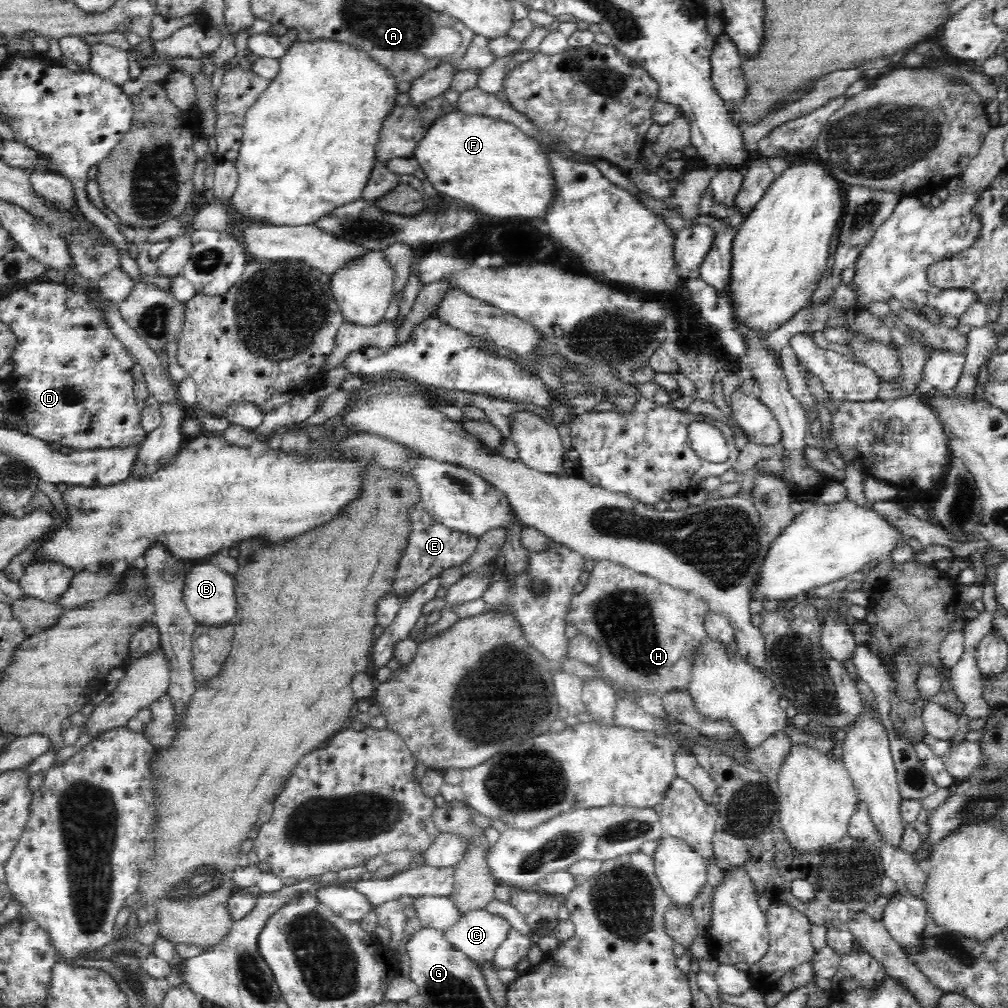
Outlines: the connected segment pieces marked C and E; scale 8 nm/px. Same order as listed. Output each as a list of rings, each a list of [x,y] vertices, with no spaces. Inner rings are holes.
[[[476,909],[462,914],[456,924],[442,928],[442,935],[456,950],[461,950],[478,965],[488,964],[496,968],[496,948],[510,928],[510,923],[500,915]]]
[[[421,500],[408,508],[409,536],[407,546],[392,573],[391,593],[398,598],[408,598],[420,586],[430,582],[431,578],[454,566],[461,566],[470,558],[478,546],[479,536],[448,529],[434,521],[424,508]]]

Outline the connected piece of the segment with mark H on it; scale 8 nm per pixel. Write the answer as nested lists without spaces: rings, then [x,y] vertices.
[[[607,559],[596,561],[596,566],[594,566],[594,570],[590,573],[589,579],[584,590],[578,596],[574,594],[572,601],[569,603],[568,610],[564,612],[564,621],[566,621],[566,624],[574,624],[580,634],[594,639],[594,642],[596,642],[601,651],[600,666],[604,675],[608,676],[614,683],[614,686],[618,688],[639,688],[639,690],[645,690],[659,697],[664,692],[670,692],[670,690],[686,691],[689,676],[689,658],[690,654],[692,654],[692,648],[697,646],[708,635],[704,630],[704,614],[709,610],[708,604],[702,598],[698,597],[698,595],[692,593],[692,591],[676,589],[667,584],[662,584],[655,578],[650,578],[646,574],[636,573],[619,563],[614,563]]]

